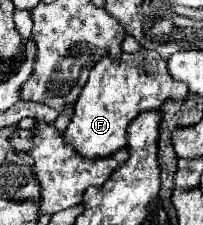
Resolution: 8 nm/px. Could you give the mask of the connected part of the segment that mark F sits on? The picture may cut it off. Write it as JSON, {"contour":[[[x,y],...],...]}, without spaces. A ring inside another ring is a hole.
{"contour":[[[141,49],[137,53],[123,53],[117,61],[105,55],[91,69],[89,81],[75,103],[75,115],[65,129],[65,141],[73,143],[83,157],[109,157],[127,145],[127,125],[141,111],[159,109],[169,97],[185,99],[187,93],[187,85],[167,73],[167,61],[155,51]]]}

